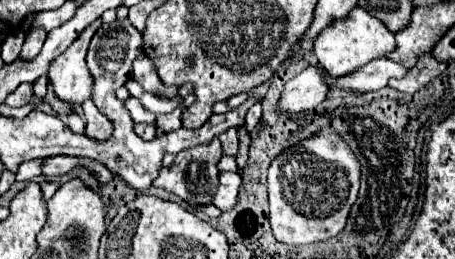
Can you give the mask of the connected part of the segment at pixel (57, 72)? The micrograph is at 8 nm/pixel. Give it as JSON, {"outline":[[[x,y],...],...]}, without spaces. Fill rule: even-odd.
{"outline":[[[100,20],[90,24],[72,42],[72,46],[64,54],[54,58],[54,62],[50,62],[48,66],[46,76],[50,80],[54,96],[70,104],[72,108],[82,106],[90,98],[94,78],[90,78],[90,70],[86,66],[86,50],[100,24],[102,24]]]}

